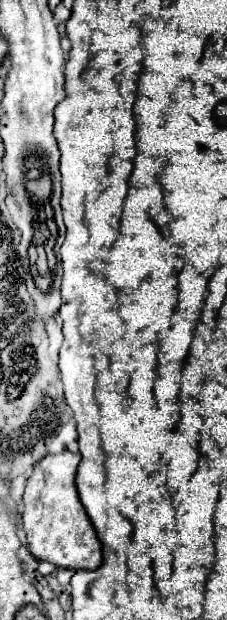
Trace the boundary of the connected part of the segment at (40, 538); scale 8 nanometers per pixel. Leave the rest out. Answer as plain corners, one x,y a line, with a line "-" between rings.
63,450
57,456
47,456
43,460
43,466
35,466
25,486
23,526
27,534
29,552
37,560
47,560
59,568
95,570
101,566
103,554
101,542
75,488
75,472
79,462
79,452

